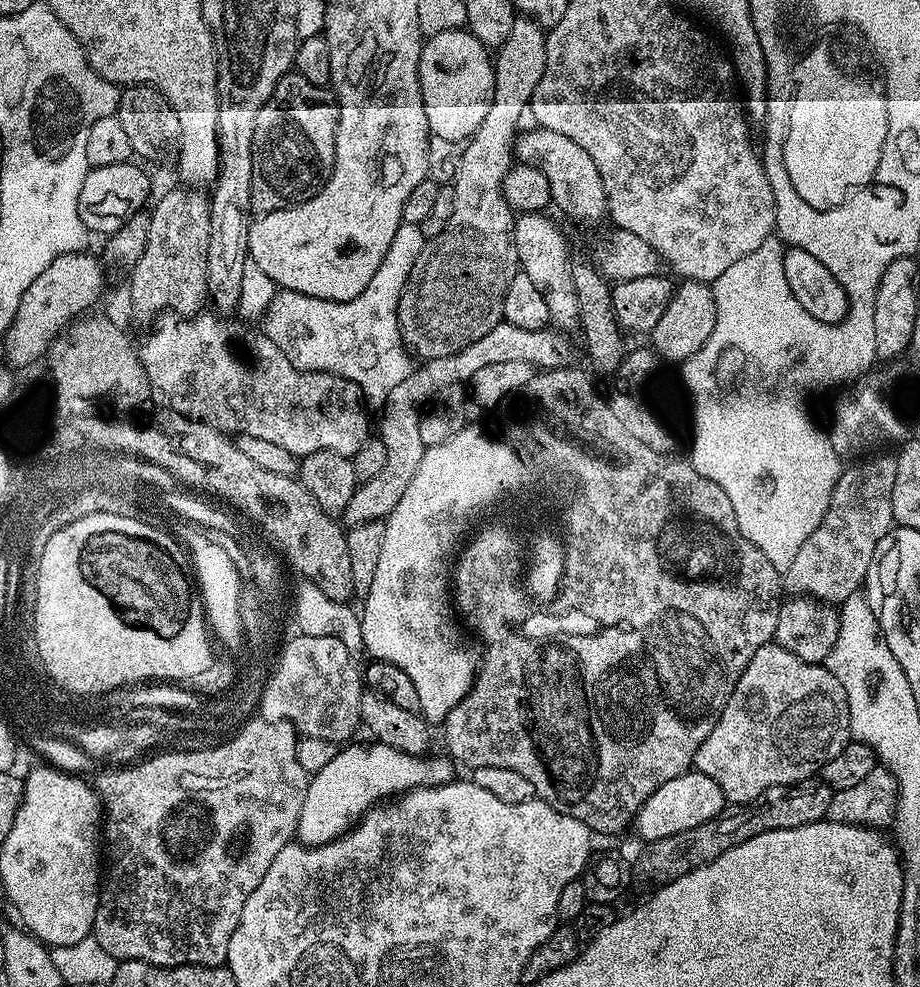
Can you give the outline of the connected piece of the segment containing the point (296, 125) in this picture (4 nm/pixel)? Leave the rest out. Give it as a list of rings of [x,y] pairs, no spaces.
[[[291,70],[277,82],[271,98],[258,113],[253,138],[253,206],[256,214],[293,208],[295,204],[314,198],[326,186],[334,170],[336,131],[340,121],[340,105],[327,87],[319,88],[314,82],[306,82],[302,74]]]

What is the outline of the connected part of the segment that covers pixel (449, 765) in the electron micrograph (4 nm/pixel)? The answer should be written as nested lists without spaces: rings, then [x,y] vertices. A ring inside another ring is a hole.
[[[349,743],[341,747],[323,770],[318,770],[306,790],[304,813],[298,818],[296,836],[299,843],[315,846],[325,844],[349,832],[369,808],[395,798],[412,788],[437,788],[450,784],[454,779],[454,764],[447,755],[415,756],[392,746],[372,746]]]

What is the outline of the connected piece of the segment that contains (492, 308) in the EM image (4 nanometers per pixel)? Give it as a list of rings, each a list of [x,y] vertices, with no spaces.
[[[517,15],[514,27],[510,30],[510,38],[506,38],[506,42],[500,47],[494,56],[494,98],[490,102],[490,114],[486,114],[486,118],[482,118],[482,126],[478,126],[478,130],[463,145],[464,153],[460,156],[460,161],[456,164],[456,177],[451,181],[454,186],[454,214],[450,214],[450,222],[446,222],[446,230],[442,230],[442,234],[438,234],[438,238],[427,241],[422,250],[422,254],[418,254],[418,262],[414,262],[414,270],[410,270],[410,278],[404,287],[404,293],[400,296],[398,302],[398,322],[400,323],[400,337],[404,339],[404,346],[408,349],[413,357],[419,358],[421,361],[433,360],[434,358],[446,358],[450,354],[458,354],[462,350],[466,350],[466,346],[470,346],[474,342],[478,342],[478,338],[482,338],[490,330],[494,330],[494,326],[498,326],[504,320],[504,299],[506,298],[506,290],[510,286],[510,282],[518,274],[520,259],[516,253],[516,243],[512,240],[512,229],[514,227],[514,213],[511,206],[506,202],[504,197],[504,179],[506,174],[512,169],[514,163],[514,145],[518,133],[521,131],[520,119],[526,116],[532,103],[532,95],[538,86],[538,82],[542,78],[542,74],[546,70],[546,32],[534,20],[528,19],[527,16]]]

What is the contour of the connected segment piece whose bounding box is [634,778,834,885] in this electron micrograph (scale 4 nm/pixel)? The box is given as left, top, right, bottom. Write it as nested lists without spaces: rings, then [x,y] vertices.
[[[822,778],[774,786],[758,794],[758,798],[754,798],[749,804],[725,807],[724,811],[718,813],[710,822],[702,822],[702,826],[682,830],[682,834],[670,834],[670,838],[651,841],[645,847],[648,849],[641,854],[640,861],[635,861],[635,875],[639,879],[641,876],[644,880],[656,880],[657,885],[666,884],[669,880],[677,880],[682,874],[690,874],[690,870],[698,870],[698,866],[706,866],[706,862],[714,862],[718,854],[726,854],[726,850],[758,834],[818,822],[828,816],[833,791],[833,788]]]

